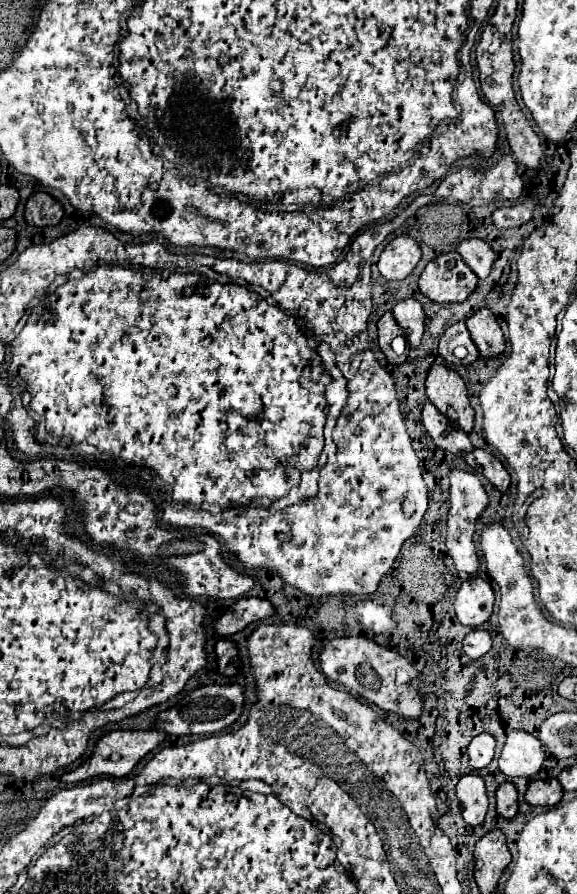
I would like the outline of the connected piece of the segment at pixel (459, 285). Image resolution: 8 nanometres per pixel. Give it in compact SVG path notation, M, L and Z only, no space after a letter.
M457 252L441 254L427 264L419 278L419 290L433 302L465 302L477 288L479 278L459 260Z

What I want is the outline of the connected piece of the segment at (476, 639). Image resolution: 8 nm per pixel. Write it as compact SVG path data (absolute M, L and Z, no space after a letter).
M473 630L463 638L463 652L473 660L479 660L489 650L491 650L491 636L485 630Z

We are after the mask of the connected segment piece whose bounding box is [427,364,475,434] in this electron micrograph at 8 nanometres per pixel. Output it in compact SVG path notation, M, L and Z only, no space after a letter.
M433 364L427 376L427 396L429 402L443 414L447 414L447 410L453 408L457 414L459 428L463 428L467 434L473 430L475 412L469 404L467 386L455 370L443 364Z

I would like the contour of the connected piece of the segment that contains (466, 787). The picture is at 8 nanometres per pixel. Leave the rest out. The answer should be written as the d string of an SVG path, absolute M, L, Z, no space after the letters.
M467 774L459 780L457 798L461 802L465 822L469 826L483 824L489 802L487 802L487 792L485 792L485 780L479 774Z

